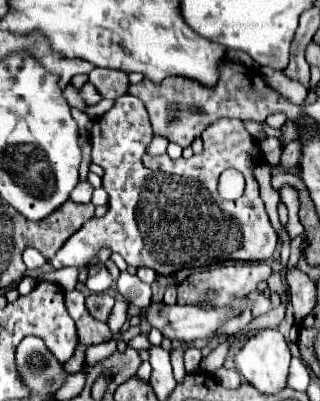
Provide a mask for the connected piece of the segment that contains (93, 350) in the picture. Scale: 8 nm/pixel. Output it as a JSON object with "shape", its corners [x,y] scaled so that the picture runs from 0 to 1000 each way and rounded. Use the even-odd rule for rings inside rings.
{"shape":[[[338,848],[338,853],[319,853],[319,858],[288,858],[269,868],[269,903],[294,908],[294,903],[313,903],[325,898],[331,888],[344,888],[363,868],[363,848]]]}

